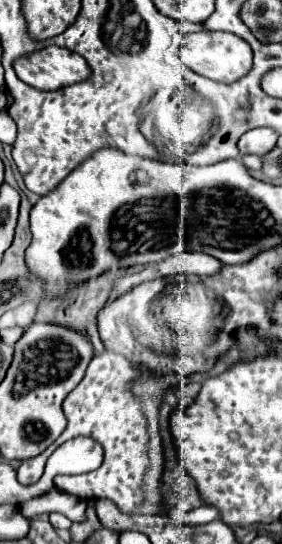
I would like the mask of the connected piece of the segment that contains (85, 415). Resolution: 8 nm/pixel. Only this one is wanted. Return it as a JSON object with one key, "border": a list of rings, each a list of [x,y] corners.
{"border":[[[106,353],[102,359],[104,359],[104,365],[98,365],[100,375],[86,375],[78,383],[78,387],[72,389],[64,399],[64,415],[68,421],[64,433],[44,453],[22,461],[18,469],[18,481],[24,485],[36,483],[42,477],[46,459],[60,443],[76,435],[90,435],[104,447],[102,467],[84,475],[56,475],[54,485],[60,491],[72,493],[80,499],[112,499],[122,513],[132,513],[140,503],[140,481],[148,463],[144,417],[142,413],[138,413],[138,401],[128,389],[130,381],[134,381],[136,377],[114,373],[114,365],[112,365],[114,353]]]}

